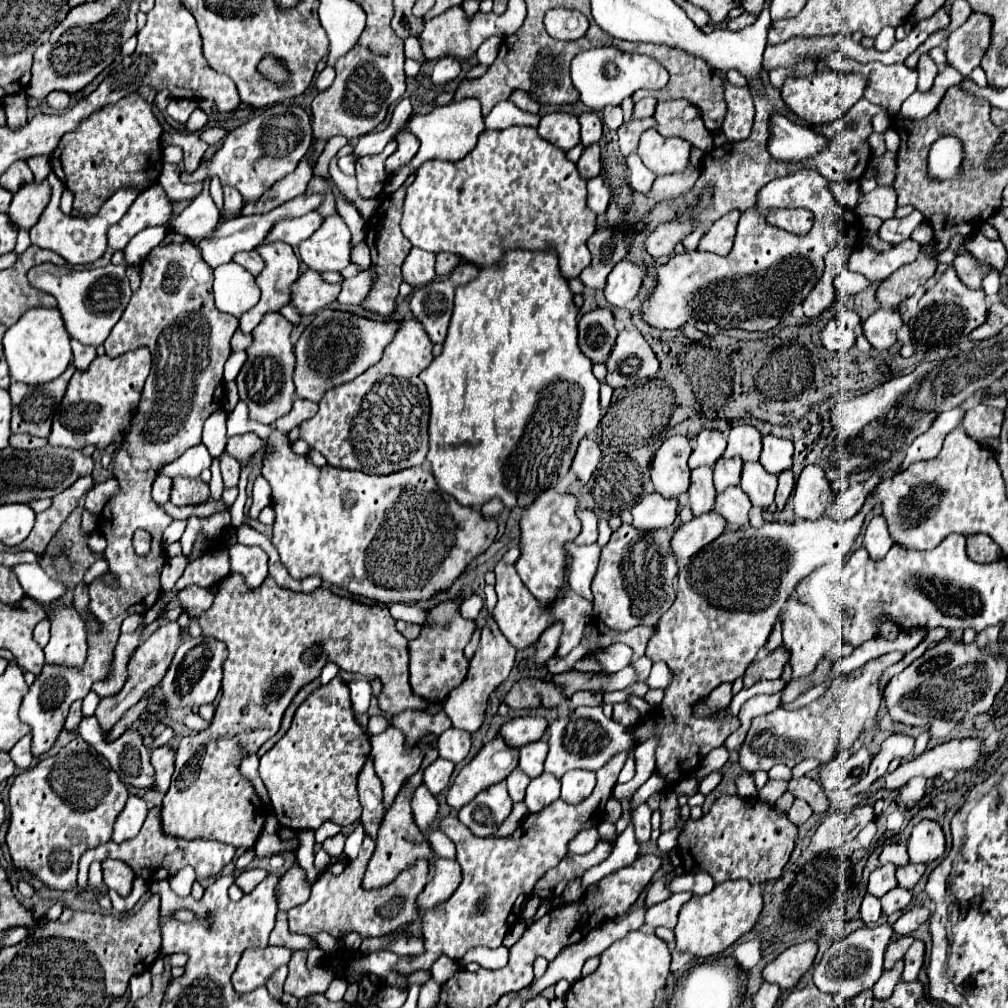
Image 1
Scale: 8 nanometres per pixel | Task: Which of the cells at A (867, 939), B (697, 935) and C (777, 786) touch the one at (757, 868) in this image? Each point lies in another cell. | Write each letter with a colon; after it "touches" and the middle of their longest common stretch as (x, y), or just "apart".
A: apart
B: touches (739, 879)
C: touches (764, 801)

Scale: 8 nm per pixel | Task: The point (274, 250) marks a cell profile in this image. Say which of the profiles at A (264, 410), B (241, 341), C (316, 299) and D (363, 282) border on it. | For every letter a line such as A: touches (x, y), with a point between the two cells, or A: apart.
A: touches (262, 319)
B: touches (243, 332)
C: touches (291, 289)
D: apart

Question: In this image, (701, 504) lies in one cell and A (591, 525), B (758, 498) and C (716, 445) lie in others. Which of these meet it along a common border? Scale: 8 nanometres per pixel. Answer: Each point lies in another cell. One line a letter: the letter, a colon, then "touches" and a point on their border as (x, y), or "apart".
A: apart
B: apart
C: touches (702, 465)

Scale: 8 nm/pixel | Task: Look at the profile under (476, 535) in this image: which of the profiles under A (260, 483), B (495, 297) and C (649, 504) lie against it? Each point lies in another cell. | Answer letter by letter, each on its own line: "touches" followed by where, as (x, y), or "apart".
A: touches (270, 487)
B: touches (455, 498)
C: apart

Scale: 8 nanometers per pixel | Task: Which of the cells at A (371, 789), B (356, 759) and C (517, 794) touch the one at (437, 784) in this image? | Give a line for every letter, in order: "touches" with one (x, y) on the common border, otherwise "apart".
A: apart
B: apart
C: apart

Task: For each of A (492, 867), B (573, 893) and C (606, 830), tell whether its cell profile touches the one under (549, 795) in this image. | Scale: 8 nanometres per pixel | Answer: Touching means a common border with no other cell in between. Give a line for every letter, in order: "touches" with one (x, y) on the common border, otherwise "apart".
A: touches (544, 807)
B: apart
C: apart

